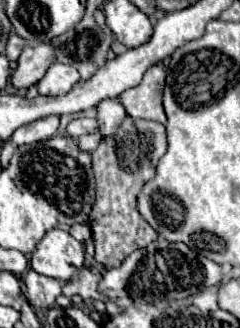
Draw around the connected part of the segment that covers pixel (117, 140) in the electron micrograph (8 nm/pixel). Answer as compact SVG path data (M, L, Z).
M124 118L118 126L116 136L102 138L98 148L92 152L94 158L94 174L96 174L96 202L88 216L88 224L92 228L96 260L106 268L116 268L122 260L138 250L146 248L146 244L158 238L156 230L142 220L136 208L136 196L142 186L156 176L156 166L160 158L166 154L166 128L154 120L142 118Z

